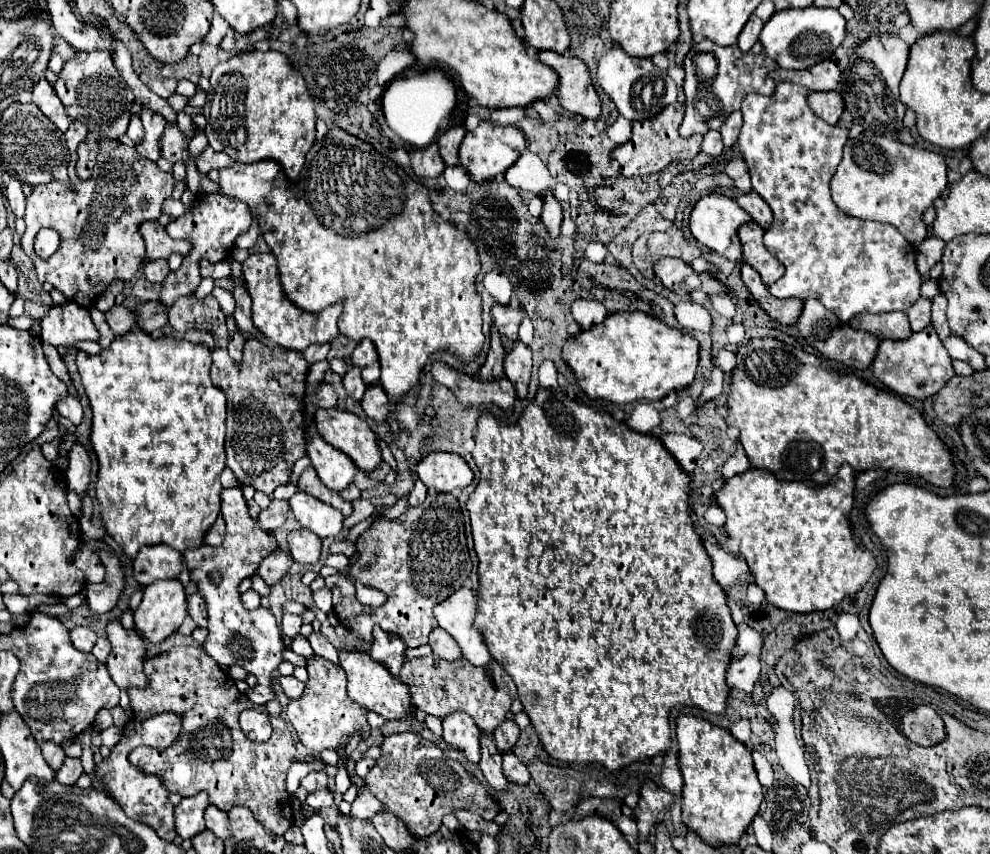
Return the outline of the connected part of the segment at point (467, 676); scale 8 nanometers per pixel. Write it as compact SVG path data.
M434 655L414 657L402 665L398 677L410 687L412 701L426 715L436 715L442 719L452 711L464 711L476 721L480 731L490 731L490 733L506 719L506 713L510 711L510 705L516 697L514 681L494 659L482 669L478 669L476 665L470 665L464 659L460 659L458 665L454 665Z

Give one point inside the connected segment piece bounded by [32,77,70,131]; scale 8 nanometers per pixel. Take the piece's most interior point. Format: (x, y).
(43, 95)

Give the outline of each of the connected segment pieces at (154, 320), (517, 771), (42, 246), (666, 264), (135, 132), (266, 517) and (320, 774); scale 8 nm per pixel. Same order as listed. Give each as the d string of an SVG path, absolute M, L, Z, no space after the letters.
M146 301L138 305L134 311L138 315L138 327L146 333L162 329L168 323L168 317L166 317L168 311L160 301Z
M512 751L510 753L504 753L504 775L510 779L510 781L516 781L520 785L526 785L530 781L530 771L526 767L526 763L522 763Z
M54 229L38 231L36 241L34 241L34 249L36 249L38 257L50 257L52 253L56 253L58 245L60 245L60 237Z
M662 259L654 265L654 273L666 289L670 289L670 291L686 289L684 279L692 273L692 265L678 261L678 259Z
M132 115L130 119L130 127L128 127L128 133L126 133L134 143L142 141L144 137L144 127L142 127L142 121L140 121L140 115Z
M272 499L270 507L258 515L258 521L266 531L276 531L286 523L288 511L290 511L290 505L286 499Z
M312 771L308 773L300 785L306 789L306 791L316 791L316 789L324 789L326 787L326 773L324 771Z

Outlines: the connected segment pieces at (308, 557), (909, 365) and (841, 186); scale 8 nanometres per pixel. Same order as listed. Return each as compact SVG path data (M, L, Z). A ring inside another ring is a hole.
M298 529L288 535L290 543L290 555L300 565L314 565L320 559L322 553L322 539L308 529Z
M932 325L920 333L912 333L904 341L882 341L878 355L872 363L872 371L888 389L914 399L926 399L930 395L936 395L954 375L952 359L938 335L934 333Z
M860 135L844 145L842 163L832 177L832 199L844 213L890 223L912 245L920 245L926 239L922 213L944 193L946 185L946 161L942 155L904 145L892 135Z

